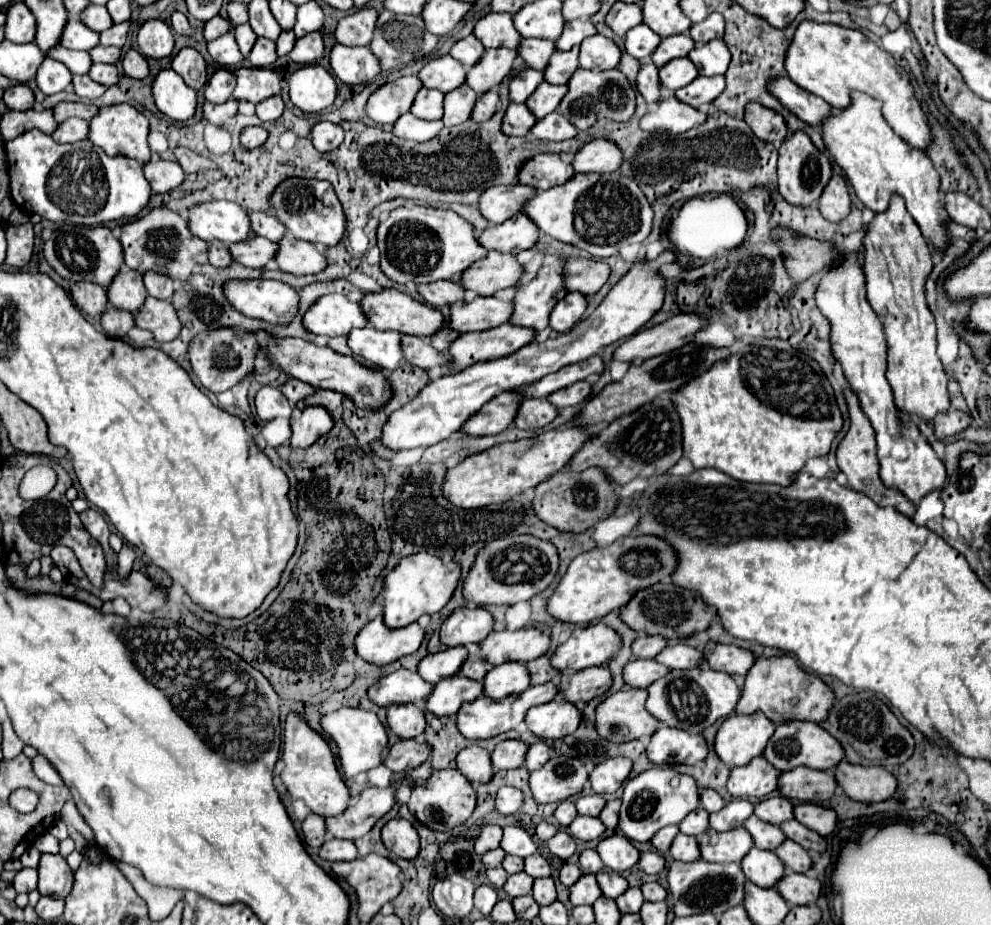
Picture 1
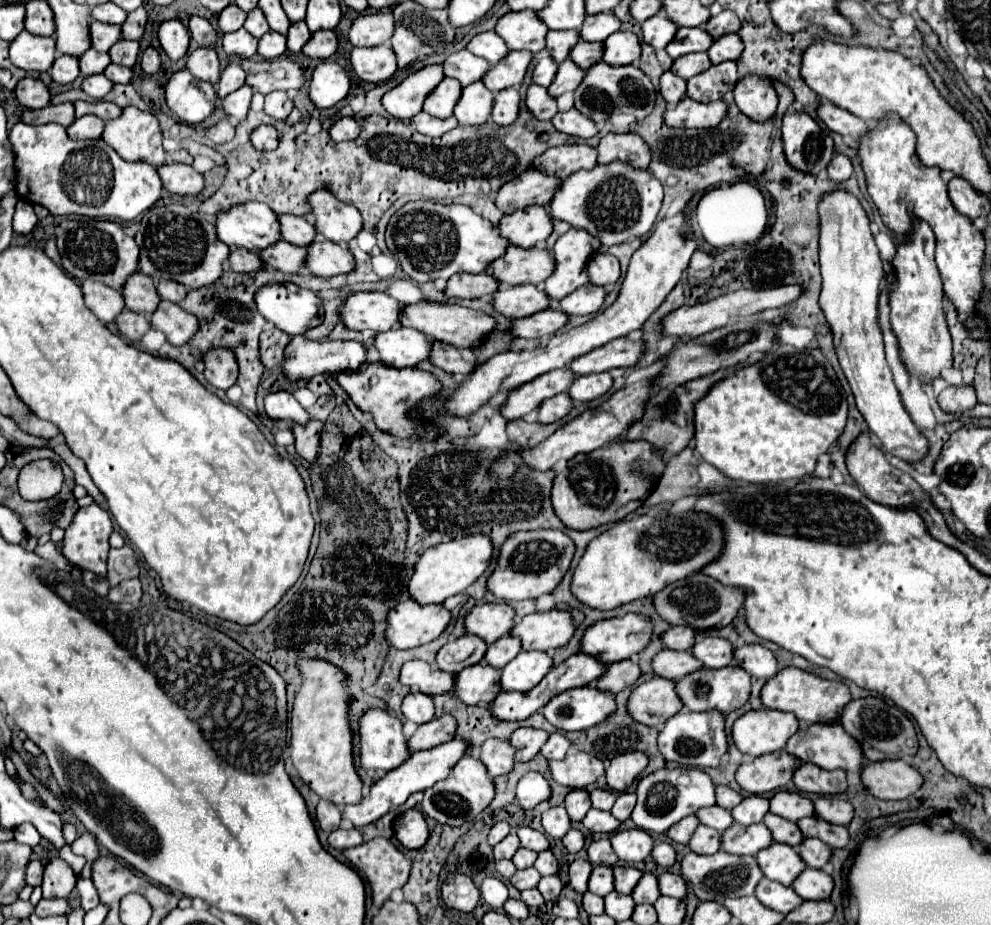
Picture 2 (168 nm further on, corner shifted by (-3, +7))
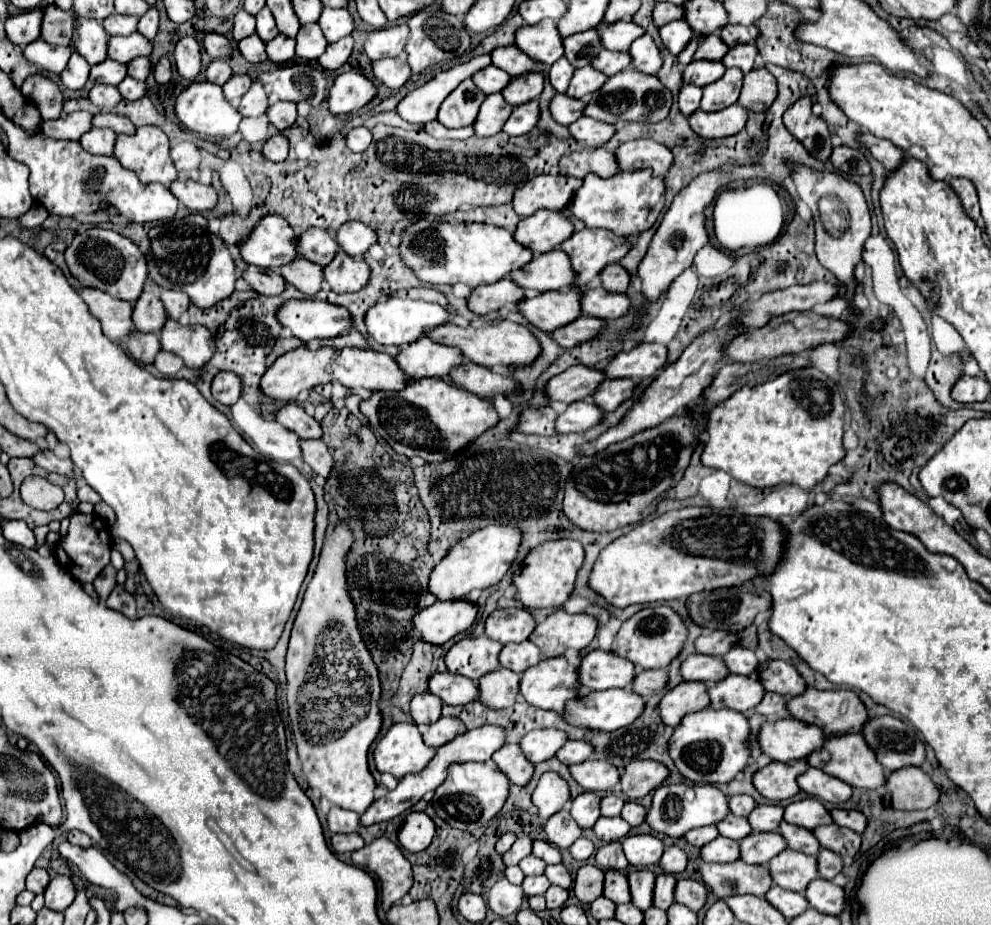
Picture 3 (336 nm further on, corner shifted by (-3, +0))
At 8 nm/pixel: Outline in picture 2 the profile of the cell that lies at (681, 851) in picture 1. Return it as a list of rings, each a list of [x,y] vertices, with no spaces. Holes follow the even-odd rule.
[[[699,826],[689,842],[691,850],[695,854],[715,854],[719,852],[721,848],[721,832],[713,830],[713,828],[707,828],[707,826]]]

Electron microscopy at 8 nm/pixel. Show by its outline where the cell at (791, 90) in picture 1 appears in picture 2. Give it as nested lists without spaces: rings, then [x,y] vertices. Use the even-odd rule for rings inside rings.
[[[821,104],[819,110],[817,110],[817,114],[827,124],[829,130],[841,134],[851,144],[857,144],[859,136],[863,136],[863,132],[871,132],[871,126],[865,120],[861,120],[857,116],[851,116],[851,112],[841,110],[837,106]]]

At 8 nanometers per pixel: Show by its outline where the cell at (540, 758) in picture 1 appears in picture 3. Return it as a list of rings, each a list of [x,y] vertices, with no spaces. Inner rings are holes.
[[[567,741],[559,751],[557,751],[557,759],[563,765],[575,765],[575,763],[583,763],[585,759],[589,759],[591,755],[591,743],[587,741]]]

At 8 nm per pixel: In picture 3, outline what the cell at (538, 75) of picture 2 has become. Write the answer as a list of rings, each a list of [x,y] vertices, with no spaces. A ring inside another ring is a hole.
[[[561,57],[559,61],[555,61],[555,63],[551,65],[551,69],[549,69],[549,83],[553,85],[553,89],[555,89],[557,93],[565,93],[567,83],[569,83],[573,71],[575,71],[575,69],[567,63],[565,57]]]

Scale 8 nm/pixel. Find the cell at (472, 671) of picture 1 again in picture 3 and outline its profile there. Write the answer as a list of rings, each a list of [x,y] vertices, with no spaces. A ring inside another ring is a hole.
[[[507,643],[503,651],[499,653],[499,665],[505,669],[511,669],[515,673],[525,671],[527,667],[541,661],[541,651],[531,643]]]

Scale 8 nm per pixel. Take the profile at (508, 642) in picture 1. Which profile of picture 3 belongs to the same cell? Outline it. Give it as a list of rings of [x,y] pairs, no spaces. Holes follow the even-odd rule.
[[[563,609],[551,613],[545,621],[537,623],[529,641],[535,643],[545,657],[559,657],[567,649],[585,649],[597,631],[597,619],[591,615],[571,615]]]

